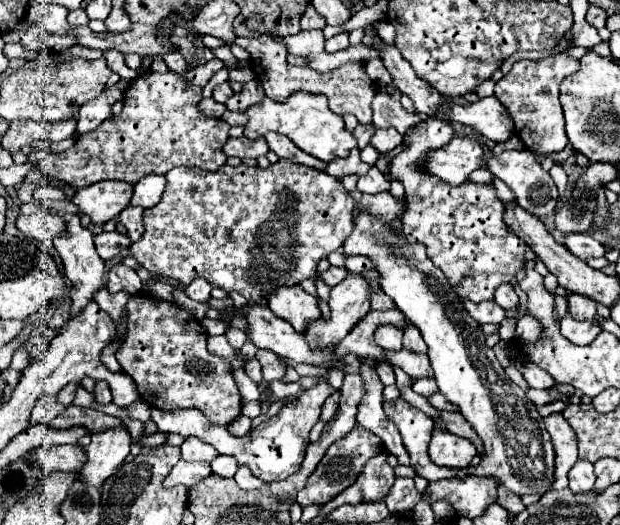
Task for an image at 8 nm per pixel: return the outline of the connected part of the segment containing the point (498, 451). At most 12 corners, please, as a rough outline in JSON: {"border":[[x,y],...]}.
{"border":[[357,209],[345,255],[429,351],[439,393],[485,441],[462,469],[517,495],[553,485],[535,405],[485,345],[447,277]]}

